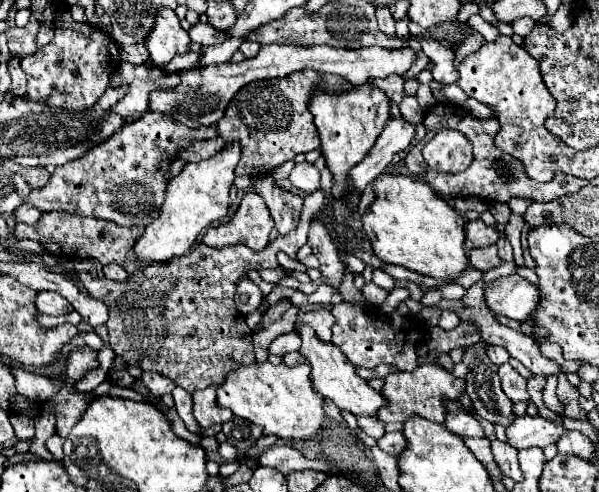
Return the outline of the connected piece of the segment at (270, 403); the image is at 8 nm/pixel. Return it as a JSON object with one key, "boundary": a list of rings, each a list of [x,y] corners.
{"boundary":[[[265,361],[253,363],[249,367],[239,367],[225,377],[223,385],[217,391],[217,403],[219,407],[231,409],[237,417],[261,425],[265,435],[275,435],[287,443],[309,441],[319,433],[319,429],[323,429],[325,423],[325,401],[311,389],[309,373],[311,367],[307,363],[287,367],[283,363],[271,365],[269,361]]]}

